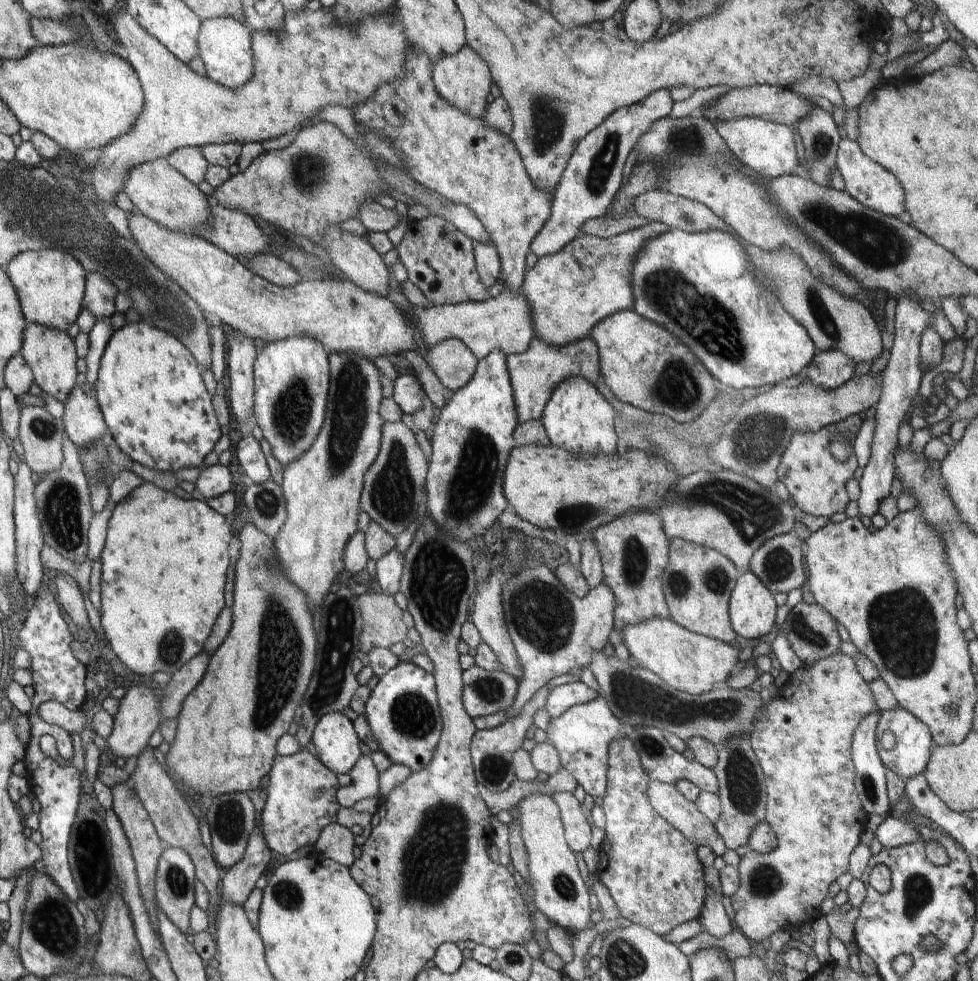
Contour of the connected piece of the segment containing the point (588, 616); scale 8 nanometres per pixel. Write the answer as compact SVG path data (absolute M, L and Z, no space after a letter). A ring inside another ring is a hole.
M526 564L502 584L502 608L504 608L504 622L506 622L508 635L513 641L515 652L523 669L523 678L518 681L517 696L512 708L508 710L507 721L513 716L518 716L532 696L547 686L550 680L568 675L572 670L580 673L583 668L588 669L592 662L590 660L592 652L603 652L604 646L609 642L610 632L614 626L616 598L603 581L596 588L590 588L584 598L578 598L558 581L558 578L545 564L536 566L536 568Z

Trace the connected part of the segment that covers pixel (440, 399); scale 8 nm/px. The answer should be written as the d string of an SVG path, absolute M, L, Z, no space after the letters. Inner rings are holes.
M408 350L408 352L400 352L409 363L411 369L415 373L415 377L419 380L427 398L436 406L442 409L452 398L452 392L444 387L434 372L428 367L428 364L418 353Z

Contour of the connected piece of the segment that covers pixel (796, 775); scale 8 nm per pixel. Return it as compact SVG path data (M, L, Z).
M841 652L818 660L811 666L802 665L798 668L794 674L789 676L789 680L786 684L778 688L776 700L772 700L772 704L768 706L763 706L760 712L764 710L766 716L763 719L759 719L757 716L754 718L754 726L752 726L752 734L750 734L751 739L749 742L758 760L758 764L760 764L762 774L764 774L764 784L767 794L765 823L768 824L770 830L772 830L774 836L776 836L778 846L776 846L776 850L769 854L759 854L750 849L742 856L740 868L738 868L740 887L731 897L736 927L746 939L750 939L752 942L764 942L764 940L769 939L774 932L778 932L780 929L791 931L794 929L799 930L800 926L811 924L812 920L822 915L820 904L827 897L830 884L836 882L838 877L842 876L844 872L848 872L848 858L858 847L858 844L861 844L860 837L866 832L867 826L867 813L863 810L858 792L856 792L856 788L854 787L856 766L854 766L854 762L852 762L850 750L852 750L854 732L856 732L856 728L860 726L860 722L864 720L868 714L879 711L869 684L866 683L862 679L862 676L856 671L853 658Z

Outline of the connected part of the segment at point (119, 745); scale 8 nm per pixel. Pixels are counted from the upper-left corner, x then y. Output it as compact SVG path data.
M132 686L120 700L120 708L114 716L112 734L106 738L112 759L123 758L127 760L132 756L140 756L149 747L149 740L160 727L162 712L160 712L160 699L152 694L146 686Z

